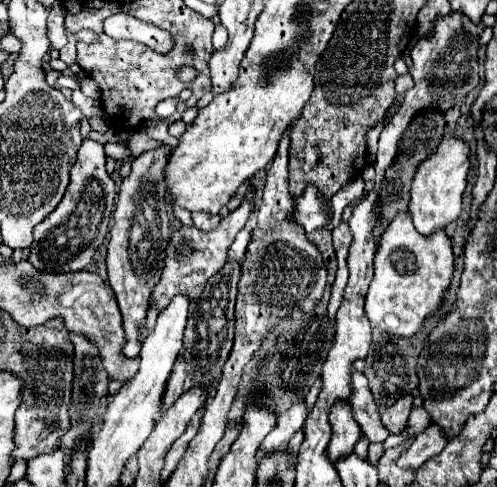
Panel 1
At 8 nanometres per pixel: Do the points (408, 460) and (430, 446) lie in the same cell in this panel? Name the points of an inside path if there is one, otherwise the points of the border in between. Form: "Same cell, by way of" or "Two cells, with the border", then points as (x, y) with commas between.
Same cell, by way of (431, 447)

